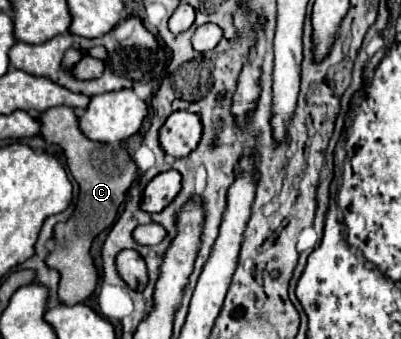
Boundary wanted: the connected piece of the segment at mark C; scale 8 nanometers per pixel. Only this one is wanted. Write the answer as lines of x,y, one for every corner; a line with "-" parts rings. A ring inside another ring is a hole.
70,106
48,108
46,112
42,112
40,122
42,122
40,134
44,136
46,142
54,142
64,150
70,172
74,180
80,184
80,202
76,204
72,218
62,226
56,226
54,230
56,250
46,258
46,264
60,272
60,290
58,290
60,300
72,306
84,302
96,290
98,268
94,266
94,258
90,256
90,246
102,230
114,224
118,208
124,202
128,188
138,176
137,166
126,150
114,150
110,144
98,144
86,138
-
102,156
104,156
104,172
102,172

